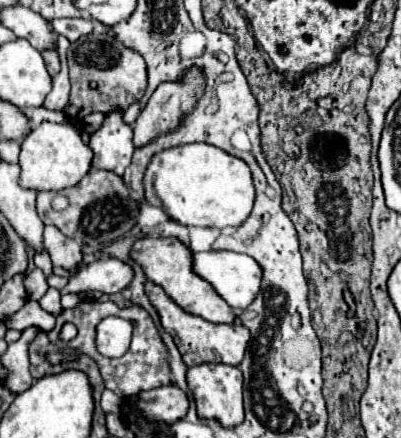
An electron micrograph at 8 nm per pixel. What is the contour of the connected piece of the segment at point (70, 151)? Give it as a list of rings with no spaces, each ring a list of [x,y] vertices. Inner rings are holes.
[[[44,121],[34,127],[22,143],[20,185],[36,191],[60,191],[66,187],[74,187],[90,171],[90,163],[92,149],[82,141],[74,125],[58,125]]]

